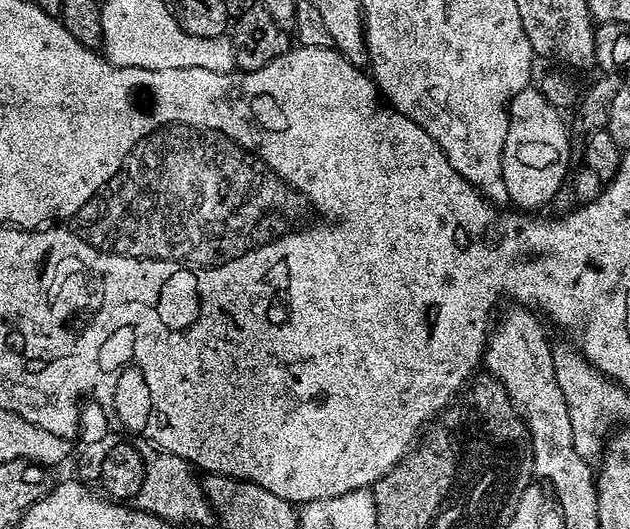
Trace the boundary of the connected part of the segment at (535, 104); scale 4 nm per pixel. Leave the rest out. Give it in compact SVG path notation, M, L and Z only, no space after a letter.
M530 88L520 90L513 101L509 103L509 131L503 148L503 176L506 178L509 202L517 205L525 212L537 212L540 206L548 207L552 203L555 192L566 185L567 175L570 173L569 132L567 122L561 119L562 111L551 105L540 89Z

